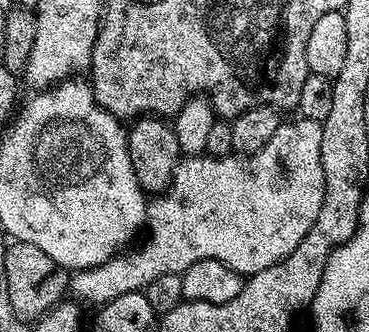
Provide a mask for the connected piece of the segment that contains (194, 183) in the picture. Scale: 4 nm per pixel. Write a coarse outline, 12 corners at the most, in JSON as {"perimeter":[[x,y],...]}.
{"perimeter":[[319,120],[181,159],[144,245],[77,271],[103,306],[217,260],[282,262],[322,210]]}

